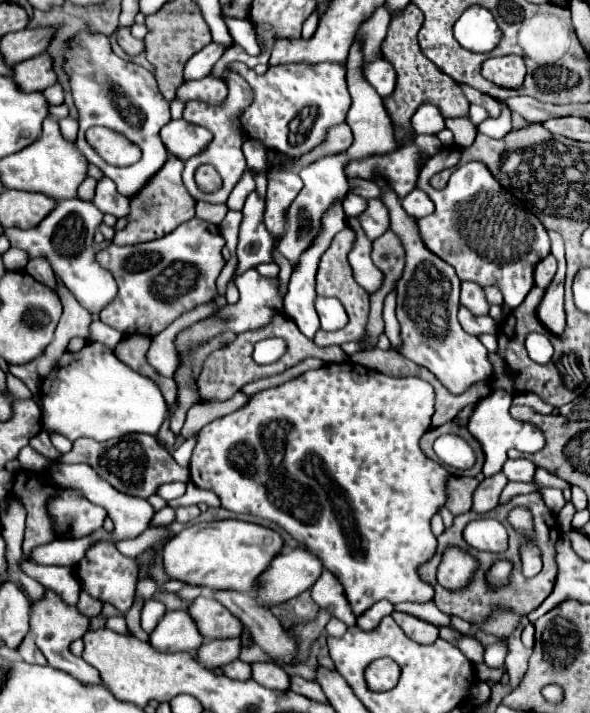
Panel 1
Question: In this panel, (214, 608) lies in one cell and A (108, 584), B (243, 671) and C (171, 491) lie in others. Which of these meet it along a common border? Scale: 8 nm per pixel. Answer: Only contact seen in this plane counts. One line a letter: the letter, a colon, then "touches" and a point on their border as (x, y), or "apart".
A: apart
B: apart
C: apart

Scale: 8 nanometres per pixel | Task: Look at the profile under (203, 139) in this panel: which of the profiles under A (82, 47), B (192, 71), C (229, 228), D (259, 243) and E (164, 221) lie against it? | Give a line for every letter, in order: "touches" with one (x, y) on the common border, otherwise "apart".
A: touches (162, 140)
B: apart
C: apart
D: apart
E: touches (177, 158)

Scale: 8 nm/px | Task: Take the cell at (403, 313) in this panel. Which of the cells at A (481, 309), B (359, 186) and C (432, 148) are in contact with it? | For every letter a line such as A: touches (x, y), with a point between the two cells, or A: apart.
A: touches (459, 293)
B: touches (378, 187)
C: touches (389, 186)

